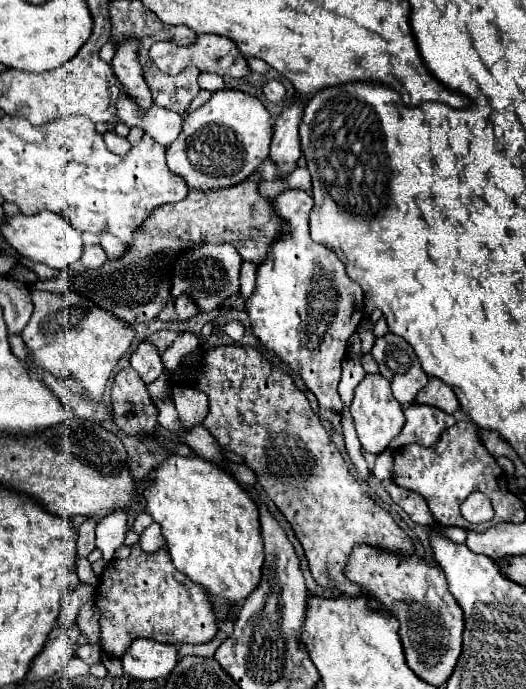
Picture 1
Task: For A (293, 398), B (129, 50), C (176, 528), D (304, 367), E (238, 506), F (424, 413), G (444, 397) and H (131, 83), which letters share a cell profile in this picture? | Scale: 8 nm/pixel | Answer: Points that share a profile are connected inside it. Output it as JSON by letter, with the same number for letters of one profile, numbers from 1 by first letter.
{"A":1,"B":2,"C":3,"D":4,"E":3,"F":5,"G":6,"H":2}

